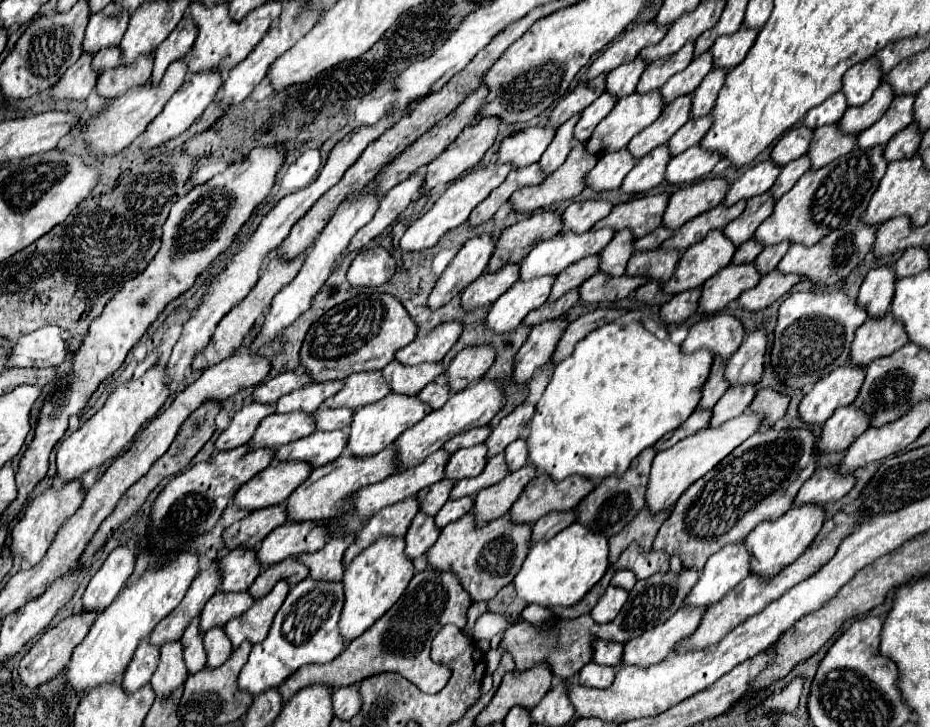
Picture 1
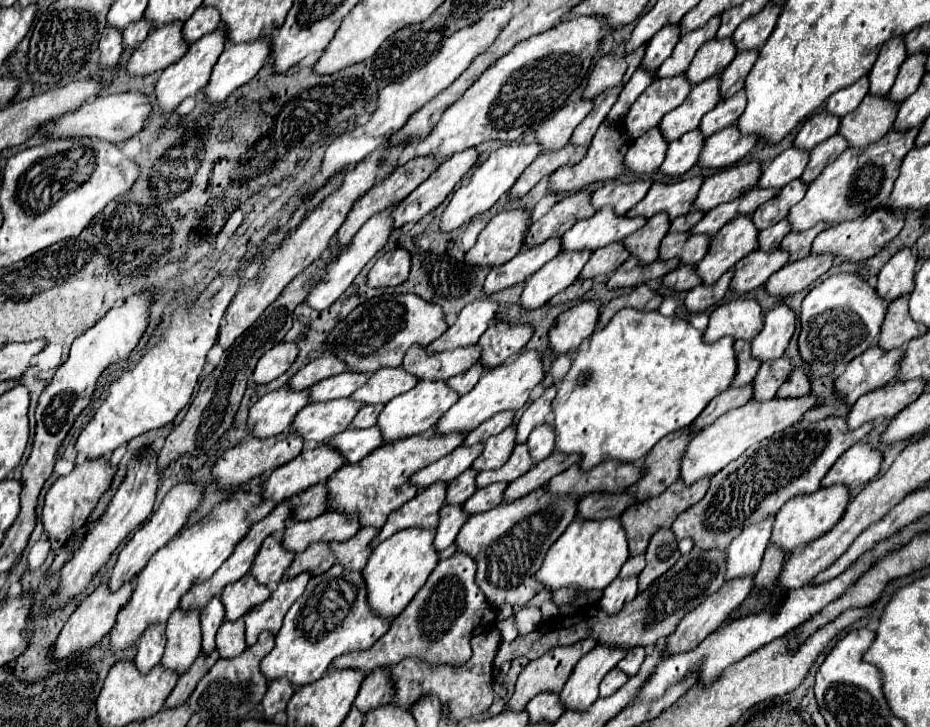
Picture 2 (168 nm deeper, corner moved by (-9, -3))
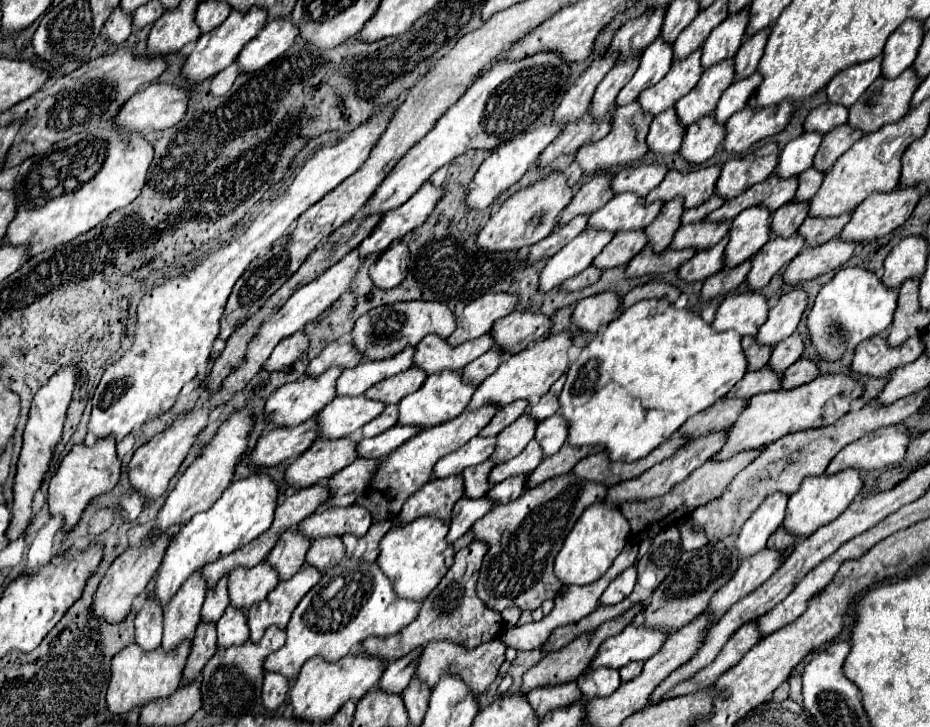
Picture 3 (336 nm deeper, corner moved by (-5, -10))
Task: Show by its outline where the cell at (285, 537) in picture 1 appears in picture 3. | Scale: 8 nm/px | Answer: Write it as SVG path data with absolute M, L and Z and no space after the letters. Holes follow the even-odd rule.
M348 506L348 508L328 508L322 512L314 512L302 524L298 524L298 530L304 532L308 540L326 536L344 536L344 534L362 538L368 532L370 524L372 518L366 508Z

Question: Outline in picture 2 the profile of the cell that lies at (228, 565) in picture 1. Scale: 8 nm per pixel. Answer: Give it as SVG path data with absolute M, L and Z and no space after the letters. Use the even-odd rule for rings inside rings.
M272 535L264 541L260 553L256 555L256 561L250 569L250 573L256 577L258 583L264 585L276 585L284 579L284 573L288 571L288 567L294 561L292 551L288 551L282 545L282 537L280 535Z

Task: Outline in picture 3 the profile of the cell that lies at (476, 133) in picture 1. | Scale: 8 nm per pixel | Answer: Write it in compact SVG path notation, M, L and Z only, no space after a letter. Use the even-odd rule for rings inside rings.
M426 182L408 202L384 214L372 234L366 236L358 246L360 256L366 258L372 252L384 252L394 240L404 238L416 226L424 224L424 220L432 214L434 206L438 204L438 200L442 200L442 196L444 186L432 186L432 182Z

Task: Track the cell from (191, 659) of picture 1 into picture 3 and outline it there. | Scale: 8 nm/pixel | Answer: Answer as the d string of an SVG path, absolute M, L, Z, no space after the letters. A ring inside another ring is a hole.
M224 576L224 580L220 580L220 584L212 592L206 592L206 600L202 606L202 622L216 624L220 620L220 616L224 614L224 610L228 608L230 598L228 598L226 582L228 582L228 578Z

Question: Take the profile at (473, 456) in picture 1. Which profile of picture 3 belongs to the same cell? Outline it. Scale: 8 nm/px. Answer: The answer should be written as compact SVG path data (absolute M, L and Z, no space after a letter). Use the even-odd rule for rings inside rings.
M522 414L516 422L512 422L508 428L504 428L498 436L496 436L496 448L490 456L492 464L504 464L508 460L512 460L514 456L518 456L526 444L534 438L536 432L536 420L532 420L528 414Z

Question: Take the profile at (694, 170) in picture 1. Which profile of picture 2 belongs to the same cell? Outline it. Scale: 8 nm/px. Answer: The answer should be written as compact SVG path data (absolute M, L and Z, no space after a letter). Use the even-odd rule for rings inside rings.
M732 123L706 139L698 165L714 167L714 169L730 167L736 161L740 161L756 145L756 141L758 141L756 135L744 137L738 131L738 125Z

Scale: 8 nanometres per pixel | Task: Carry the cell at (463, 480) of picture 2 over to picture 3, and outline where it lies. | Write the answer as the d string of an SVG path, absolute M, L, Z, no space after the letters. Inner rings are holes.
M486 460L478 466L472 466L472 468L466 468L462 472L462 478L464 478L464 496L466 498L482 498L486 492L488 492L488 474L492 470L492 462Z

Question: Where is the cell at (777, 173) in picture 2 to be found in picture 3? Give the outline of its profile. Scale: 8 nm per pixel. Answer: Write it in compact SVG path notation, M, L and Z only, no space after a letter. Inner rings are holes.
M818 132L802 134L800 138L788 142L786 148L778 156L778 166L776 166L774 174L788 180L788 178L796 178L804 170L808 170L812 166L812 158L814 158L820 142L822 142L822 134L818 134Z

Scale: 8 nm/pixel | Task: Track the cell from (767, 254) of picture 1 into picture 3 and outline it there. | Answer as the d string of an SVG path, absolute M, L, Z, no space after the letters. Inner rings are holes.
M844 214L838 218L806 218L796 234L804 238L806 248L814 248L836 238L848 220L850 220L850 214Z

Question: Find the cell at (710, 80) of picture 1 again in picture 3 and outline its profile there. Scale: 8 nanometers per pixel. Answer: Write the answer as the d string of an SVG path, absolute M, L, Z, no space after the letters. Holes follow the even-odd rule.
M768 30L758 32L752 38L746 38L740 46L740 50L734 56L734 68L736 68L736 80L748 78L756 72L756 66L764 54L764 46L768 40Z

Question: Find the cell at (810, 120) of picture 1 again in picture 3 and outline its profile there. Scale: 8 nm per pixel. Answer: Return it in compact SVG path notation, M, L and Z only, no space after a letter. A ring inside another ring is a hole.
M882 56L850 66L834 76L834 80L826 86L828 102L842 104L844 108L852 108L856 100L866 92L866 88L880 76Z

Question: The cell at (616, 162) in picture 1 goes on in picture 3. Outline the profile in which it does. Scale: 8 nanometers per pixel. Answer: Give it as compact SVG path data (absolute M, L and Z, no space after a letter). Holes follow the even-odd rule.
M672 108L658 114L652 120L646 144L648 144L648 150L654 154L674 154L682 144L682 136L684 136L684 130L678 126L678 118Z

